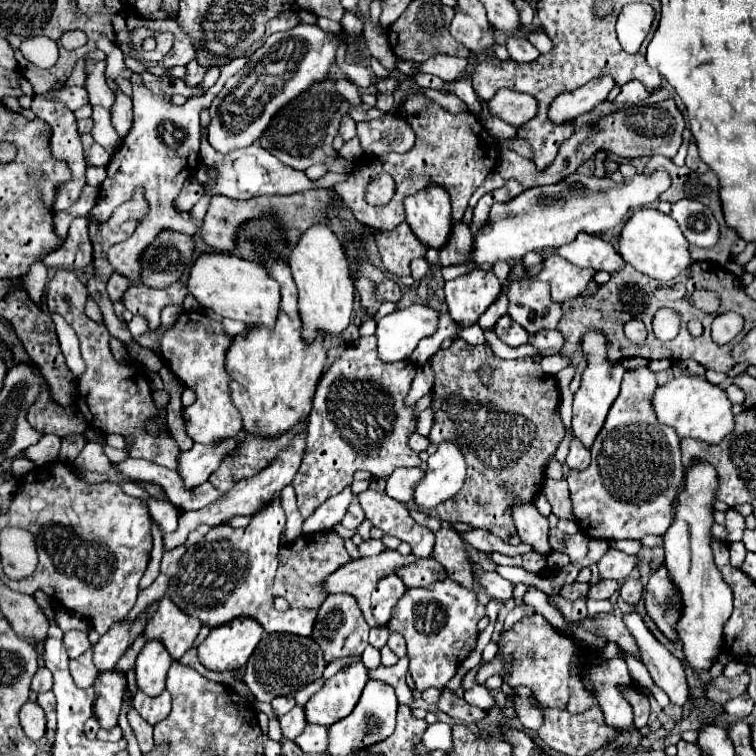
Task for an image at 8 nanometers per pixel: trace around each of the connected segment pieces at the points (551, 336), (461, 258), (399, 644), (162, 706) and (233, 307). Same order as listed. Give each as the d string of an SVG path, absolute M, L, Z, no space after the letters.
M541 331L539 335L531 335L529 343L537 347L541 355L557 355L565 345L565 337L559 331Z
M453 223L451 239L447 241L447 247L439 251L439 263L441 265L463 265L471 251L471 231L465 223Z
M391 633L391 635L389 635L387 647L389 647L397 657L403 657L403 655L405 655L405 639L403 639L399 633Z
M137 691L137 695L133 697L133 705L149 725L157 725L159 721L167 719L171 711L171 695L165 691L161 697L151 699L149 695L143 695L143 691Z
M205 253L191 267L187 289L205 309L213 309L221 317L243 321L249 327L275 327L281 301L279 283L271 279L259 263L229 253Z

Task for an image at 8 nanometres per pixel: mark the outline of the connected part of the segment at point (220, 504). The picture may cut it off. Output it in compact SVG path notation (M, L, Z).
M305 431L297 433L297 435L291 439L291 445L285 447L263 471L259 471L257 475L253 475L253 477L249 477L249 479L239 481L231 491L227 491L227 493L225 493L221 499L217 499L215 503L211 503L211 505L207 505L207 507L203 507L203 509L199 509L199 511L183 511L183 513L179 515L179 525L177 525L177 529L163 535L163 545L165 545L165 549L175 549L175 547L183 545L183 543L187 541L187 535L189 535L193 529L197 529L199 525L217 527L217 525L229 521L231 517L255 515L255 513L259 513L263 507L267 507L267 505L281 493L283 487L291 485L291 481L293 481L293 477L295 477L295 473L297 473L297 469L299 469L299 465L301 465L303 453L305 453L305 439L307 439Z

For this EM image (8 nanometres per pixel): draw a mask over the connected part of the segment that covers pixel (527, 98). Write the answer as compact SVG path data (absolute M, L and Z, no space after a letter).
M511 89L497 91L495 97L489 101L491 115L513 127L521 127L523 123L531 121L537 115L537 107L539 103L535 97Z

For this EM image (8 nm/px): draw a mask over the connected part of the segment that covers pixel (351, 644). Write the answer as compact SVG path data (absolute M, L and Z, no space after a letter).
M335 593L323 601L323 605L319 607L319 621L315 623L313 639L323 649L327 663L347 655L361 655L363 649L367 647L367 635L369 635L369 625L365 623L363 613L353 595Z

